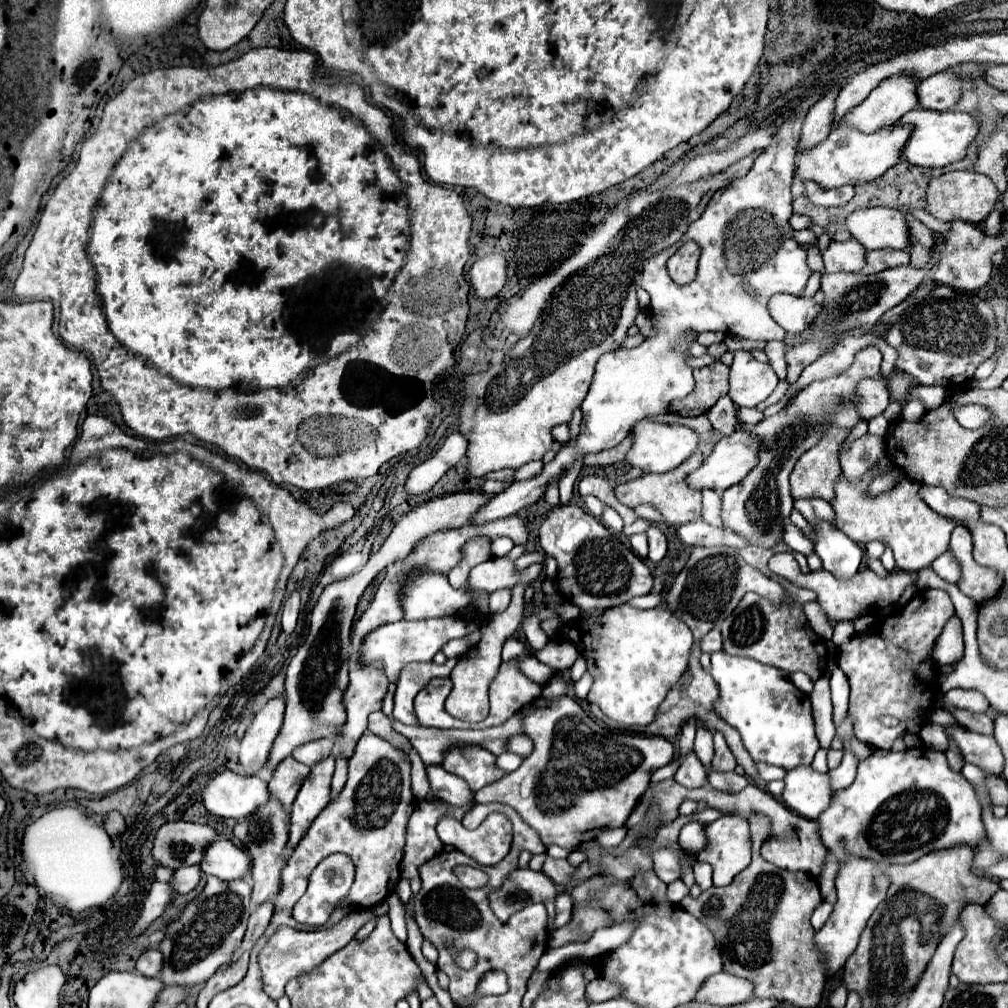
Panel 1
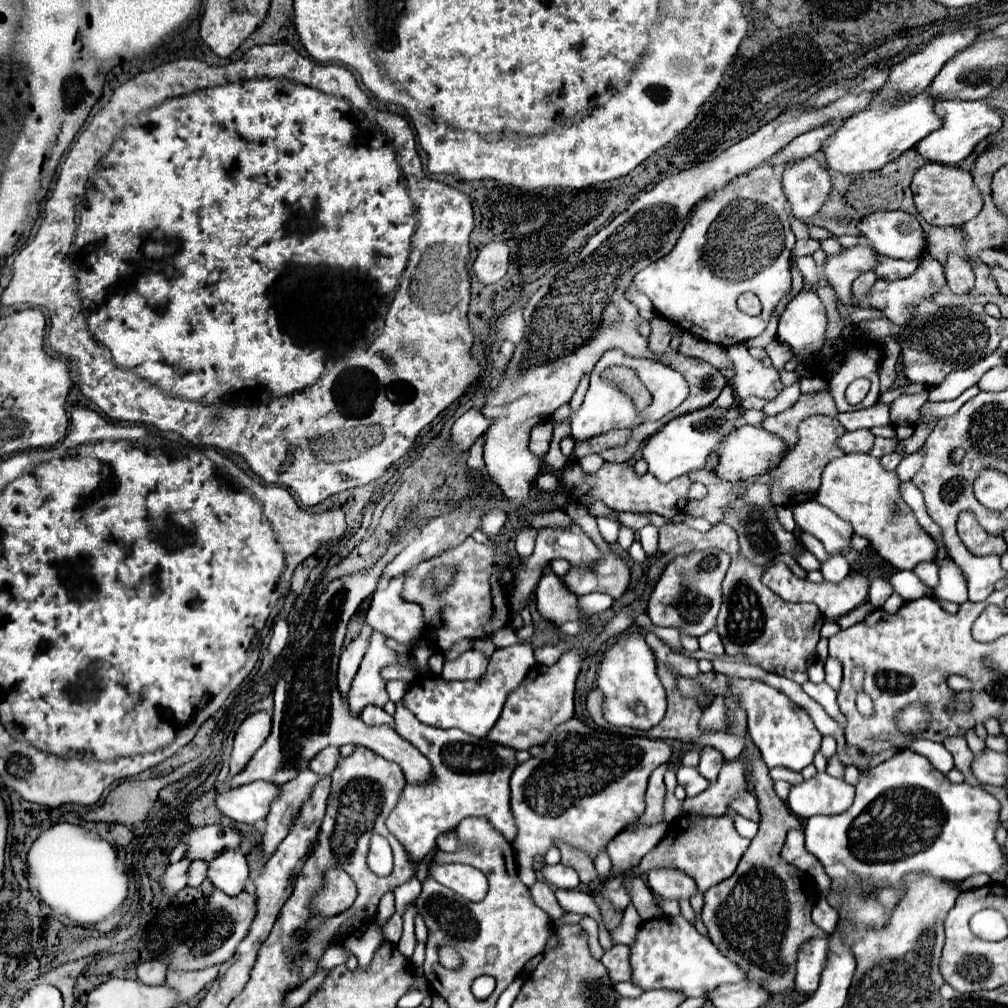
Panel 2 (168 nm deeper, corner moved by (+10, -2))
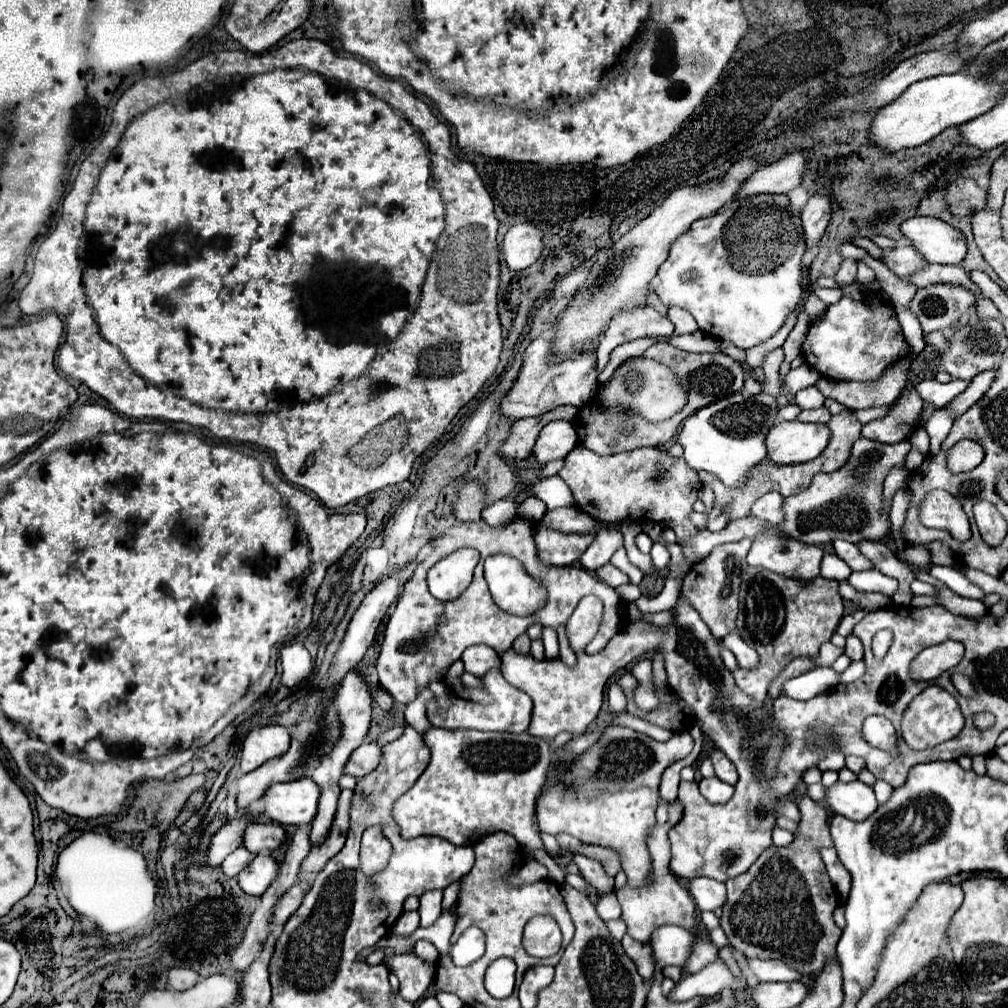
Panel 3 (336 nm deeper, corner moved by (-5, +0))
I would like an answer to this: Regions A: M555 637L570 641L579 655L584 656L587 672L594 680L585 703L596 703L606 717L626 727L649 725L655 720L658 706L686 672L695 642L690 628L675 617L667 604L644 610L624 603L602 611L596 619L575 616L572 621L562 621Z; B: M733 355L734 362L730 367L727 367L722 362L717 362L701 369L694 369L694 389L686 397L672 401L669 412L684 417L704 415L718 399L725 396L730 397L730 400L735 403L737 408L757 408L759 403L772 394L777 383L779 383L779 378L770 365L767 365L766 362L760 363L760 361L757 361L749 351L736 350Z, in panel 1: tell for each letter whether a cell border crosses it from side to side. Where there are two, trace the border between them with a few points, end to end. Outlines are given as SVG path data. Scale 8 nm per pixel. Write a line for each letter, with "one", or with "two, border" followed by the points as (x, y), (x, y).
A: one
B: two, border (729, 367), (728, 381), (727, 395)

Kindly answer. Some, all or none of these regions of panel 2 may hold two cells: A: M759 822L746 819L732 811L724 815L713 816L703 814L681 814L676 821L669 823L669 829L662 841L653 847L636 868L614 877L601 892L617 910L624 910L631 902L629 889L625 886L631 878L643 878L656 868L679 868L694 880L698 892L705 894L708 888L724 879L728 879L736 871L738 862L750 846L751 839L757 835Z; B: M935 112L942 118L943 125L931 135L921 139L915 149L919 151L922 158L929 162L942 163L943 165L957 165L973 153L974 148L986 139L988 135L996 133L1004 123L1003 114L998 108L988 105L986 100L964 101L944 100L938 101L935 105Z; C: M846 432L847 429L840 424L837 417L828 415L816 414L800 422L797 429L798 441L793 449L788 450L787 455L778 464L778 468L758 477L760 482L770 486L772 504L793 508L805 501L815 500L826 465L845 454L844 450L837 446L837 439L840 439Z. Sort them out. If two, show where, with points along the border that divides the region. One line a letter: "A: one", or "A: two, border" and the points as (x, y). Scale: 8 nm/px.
A: two, border (734, 814), (732, 817), (737, 832), (750, 840)
B: one
C: one

